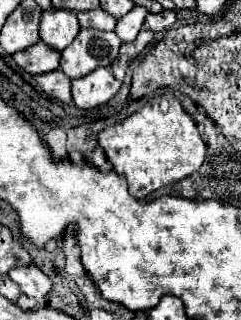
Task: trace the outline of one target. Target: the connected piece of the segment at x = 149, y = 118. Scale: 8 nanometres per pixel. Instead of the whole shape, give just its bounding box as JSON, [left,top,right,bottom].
[97,92,207,199]

